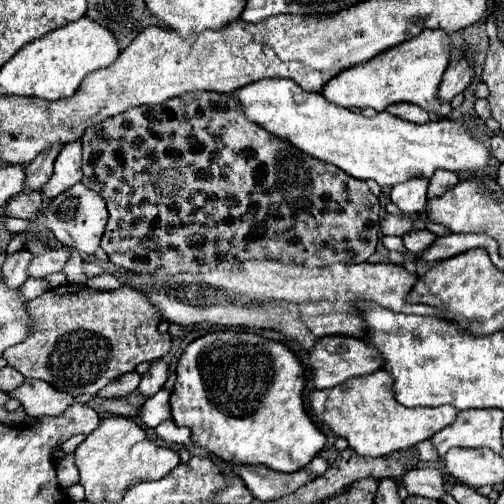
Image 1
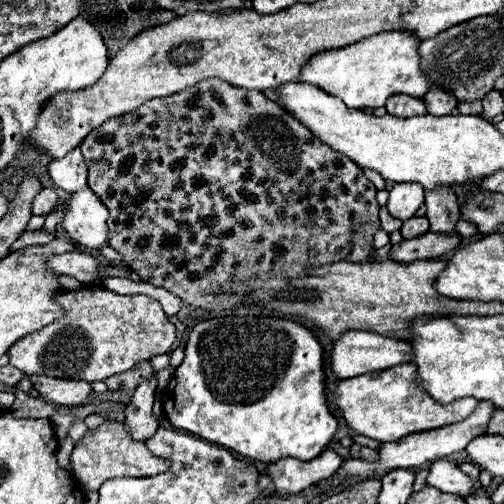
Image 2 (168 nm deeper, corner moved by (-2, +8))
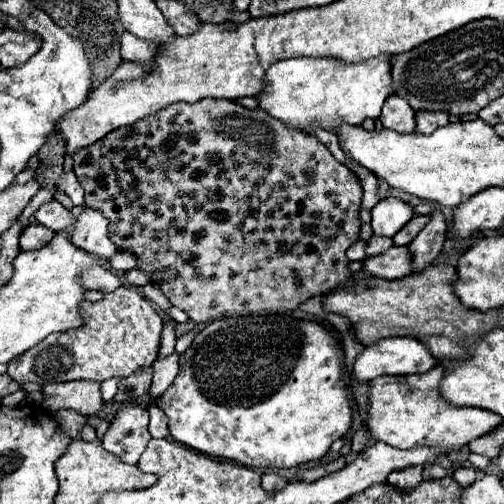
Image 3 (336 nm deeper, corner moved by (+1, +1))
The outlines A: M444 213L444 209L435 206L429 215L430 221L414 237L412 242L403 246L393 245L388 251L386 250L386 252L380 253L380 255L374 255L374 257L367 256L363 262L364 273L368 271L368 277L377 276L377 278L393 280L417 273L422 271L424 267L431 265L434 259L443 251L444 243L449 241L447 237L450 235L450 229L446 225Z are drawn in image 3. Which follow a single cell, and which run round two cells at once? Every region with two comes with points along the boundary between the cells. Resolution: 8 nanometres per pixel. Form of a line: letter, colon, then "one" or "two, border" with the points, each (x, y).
A: two, border (408, 244), (407, 246), (413, 255), (413, 272)

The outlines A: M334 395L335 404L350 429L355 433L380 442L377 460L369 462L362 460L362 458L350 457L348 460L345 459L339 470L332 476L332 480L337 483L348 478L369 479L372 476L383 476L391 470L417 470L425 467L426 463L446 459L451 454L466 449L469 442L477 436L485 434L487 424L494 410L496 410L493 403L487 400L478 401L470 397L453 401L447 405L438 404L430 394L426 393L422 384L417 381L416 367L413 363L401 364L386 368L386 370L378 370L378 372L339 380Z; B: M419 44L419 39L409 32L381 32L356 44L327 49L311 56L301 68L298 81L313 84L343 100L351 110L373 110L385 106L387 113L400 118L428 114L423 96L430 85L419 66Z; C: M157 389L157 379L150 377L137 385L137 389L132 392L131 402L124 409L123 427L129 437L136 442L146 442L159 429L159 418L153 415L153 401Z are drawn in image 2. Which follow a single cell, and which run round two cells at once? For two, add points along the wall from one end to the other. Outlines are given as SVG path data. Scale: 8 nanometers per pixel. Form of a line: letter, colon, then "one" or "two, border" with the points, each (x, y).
A: two, border (479, 401), (473, 411), (460, 421), (428, 430), (414, 431), (395, 441), (380, 443)
B: two, border (422, 99), (400, 92), (391, 95), (385, 101), (385, 106)
C: one

